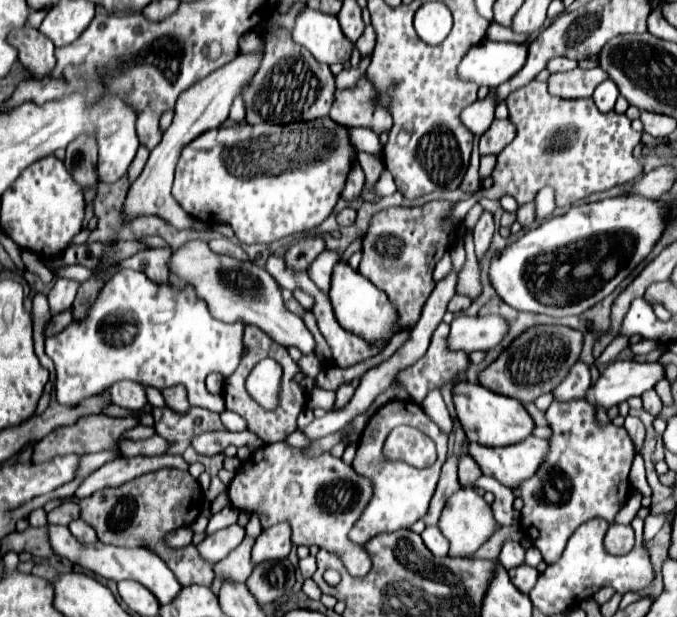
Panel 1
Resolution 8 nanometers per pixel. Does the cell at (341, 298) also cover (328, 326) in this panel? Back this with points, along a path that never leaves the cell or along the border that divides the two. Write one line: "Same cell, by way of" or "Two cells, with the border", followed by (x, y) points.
Two cells, with the border (328, 293), (333, 314), (335, 314), (337, 322), (346, 331), (353, 332), (353, 334), (361, 336), (361, 338), (370, 343), (384, 342), (386, 344)

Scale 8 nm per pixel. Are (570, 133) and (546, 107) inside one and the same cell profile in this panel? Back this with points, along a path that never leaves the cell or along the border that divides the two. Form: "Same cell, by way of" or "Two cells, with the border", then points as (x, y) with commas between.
Same cell, by way of (556, 119)

